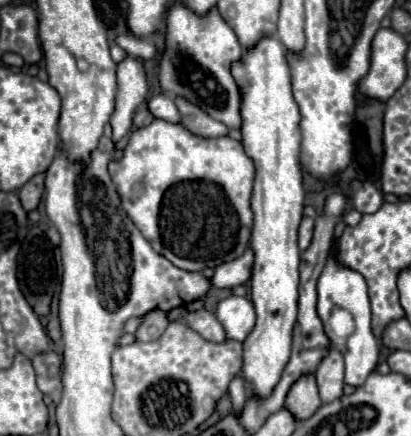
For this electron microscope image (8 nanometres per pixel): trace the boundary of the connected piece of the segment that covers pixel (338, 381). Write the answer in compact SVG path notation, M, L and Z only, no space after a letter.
M334 346L328 348L328 354L318 364L316 382L318 382L322 402L332 402L332 400L342 396L342 388L344 388L344 356Z

